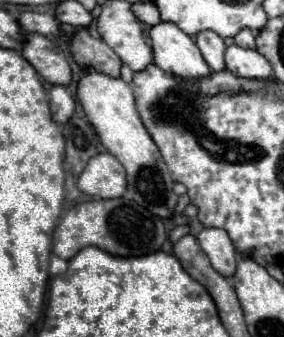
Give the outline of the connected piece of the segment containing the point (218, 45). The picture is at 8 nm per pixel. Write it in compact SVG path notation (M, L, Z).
M200 31L194 39L208 67L212 71L222 71L224 69L224 39L216 35L214 31Z

